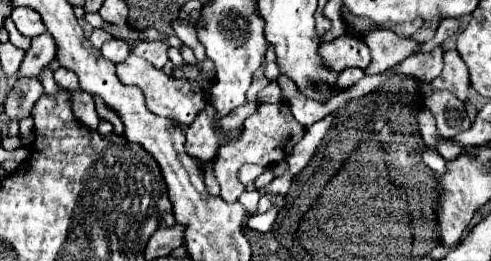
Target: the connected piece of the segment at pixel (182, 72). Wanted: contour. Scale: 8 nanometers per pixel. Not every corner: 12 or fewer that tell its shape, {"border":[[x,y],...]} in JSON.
{"border":[[131,54],[117,64],[147,108],[187,126],[207,106],[211,62],[175,66],[167,76]]}

